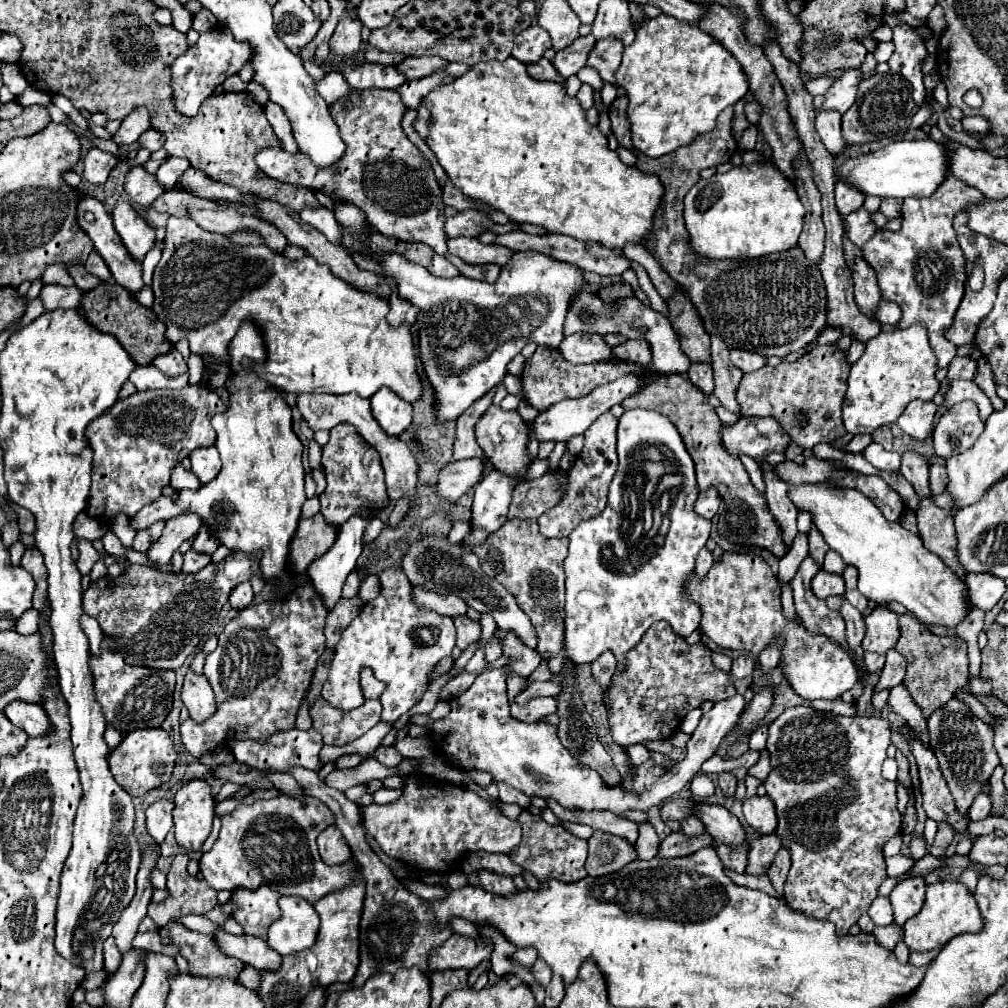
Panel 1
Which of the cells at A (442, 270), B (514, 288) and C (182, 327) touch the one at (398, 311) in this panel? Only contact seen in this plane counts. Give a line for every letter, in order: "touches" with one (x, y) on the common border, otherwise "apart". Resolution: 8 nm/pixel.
A: apart
B: touches (407, 301)
C: touches (388, 323)

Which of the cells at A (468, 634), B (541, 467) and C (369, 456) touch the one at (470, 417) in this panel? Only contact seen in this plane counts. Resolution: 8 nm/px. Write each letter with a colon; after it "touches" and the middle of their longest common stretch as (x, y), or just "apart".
A: apart
B: apart
C: apart

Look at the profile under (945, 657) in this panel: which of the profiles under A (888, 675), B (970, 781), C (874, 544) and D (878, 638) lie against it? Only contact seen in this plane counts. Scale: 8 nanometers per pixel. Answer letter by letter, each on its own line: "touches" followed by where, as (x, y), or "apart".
A: touches (906, 662)
B: touches (940, 707)
C: touches (923, 624)
D: touches (899, 631)

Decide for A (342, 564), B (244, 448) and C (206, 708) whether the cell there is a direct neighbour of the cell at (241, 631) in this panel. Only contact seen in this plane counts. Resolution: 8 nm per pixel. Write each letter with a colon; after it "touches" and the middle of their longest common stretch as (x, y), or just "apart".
A: touches (318, 594)
B: touches (292, 591)
C: touches (214, 700)

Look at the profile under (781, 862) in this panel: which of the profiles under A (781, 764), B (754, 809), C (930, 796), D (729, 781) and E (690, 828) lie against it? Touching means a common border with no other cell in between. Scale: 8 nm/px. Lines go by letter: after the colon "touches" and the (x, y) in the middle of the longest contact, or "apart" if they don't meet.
A: touches (789, 868)
B: apart
C: apart
D: apart
E: apart

